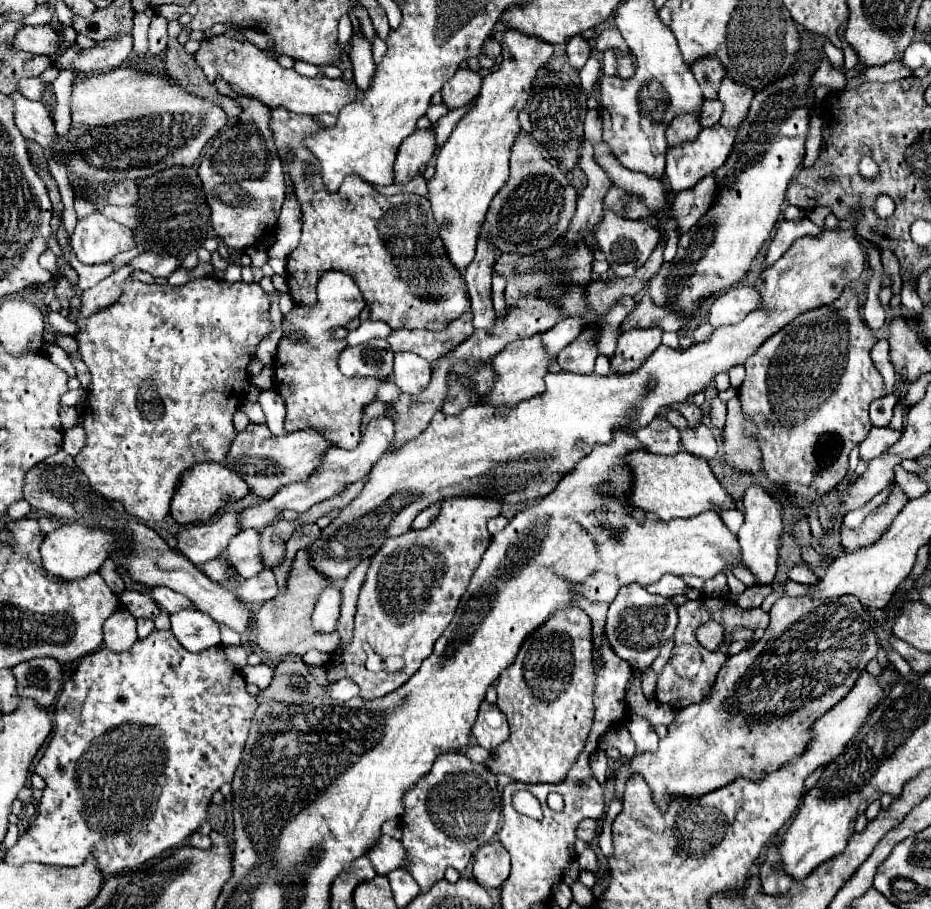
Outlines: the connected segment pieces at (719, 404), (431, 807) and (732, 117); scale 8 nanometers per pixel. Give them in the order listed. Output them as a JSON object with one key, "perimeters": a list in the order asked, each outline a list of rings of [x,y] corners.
{"perimeters":[[[[718,396],[710,402],[708,416],[710,416],[710,424],[712,424],[712,426],[724,426],[722,416],[726,416],[726,404],[724,404]]],[[[464,752],[440,754],[432,772],[404,796],[404,804],[402,844],[410,854],[410,874],[420,884],[420,892],[428,892],[442,880],[448,866],[464,872],[474,852],[496,834],[502,812],[496,776],[486,764],[472,762]]],[[[724,78],[720,86],[718,100],[724,104],[724,114],[720,118],[720,124],[726,128],[740,128],[744,122],[750,102],[754,98],[754,92],[748,86],[738,86],[734,80]]]]}

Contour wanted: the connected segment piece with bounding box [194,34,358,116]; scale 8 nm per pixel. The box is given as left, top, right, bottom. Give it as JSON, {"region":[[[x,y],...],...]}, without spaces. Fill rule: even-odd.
{"region":[[[214,36],[210,40],[202,40],[200,42],[200,50],[194,54],[198,66],[202,66],[206,78],[214,84],[214,80],[218,76],[222,76],[228,84],[236,84],[240,90],[244,90],[246,94],[254,96],[256,100],[264,102],[268,108],[274,106],[282,106],[290,112],[296,114],[332,114],[336,116],[340,112],[342,106],[350,104],[356,100],[356,92],[358,86],[354,82],[346,82],[342,78],[328,78],[324,74],[308,78],[298,74],[296,70],[286,70],[282,68],[274,56],[264,54],[264,50],[256,48],[250,42],[238,42],[234,38],[228,36]]]}

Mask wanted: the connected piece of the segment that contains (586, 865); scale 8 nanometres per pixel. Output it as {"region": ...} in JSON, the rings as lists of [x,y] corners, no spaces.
{"region":[[[586,848],[586,850],[580,854],[580,868],[594,872],[596,866],[598,866],[598,858],[596,858],[594,850],[592,850],[592,848]]]}

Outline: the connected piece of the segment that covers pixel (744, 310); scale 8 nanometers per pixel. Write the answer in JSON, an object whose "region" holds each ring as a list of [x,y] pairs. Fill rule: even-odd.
{"region":[[[736,286],[726,292],[722,292],[708,314],[708,322],[718,326],[730,326],[742,322],[750,312],[762,308],[760,292],[754,286]]]}

